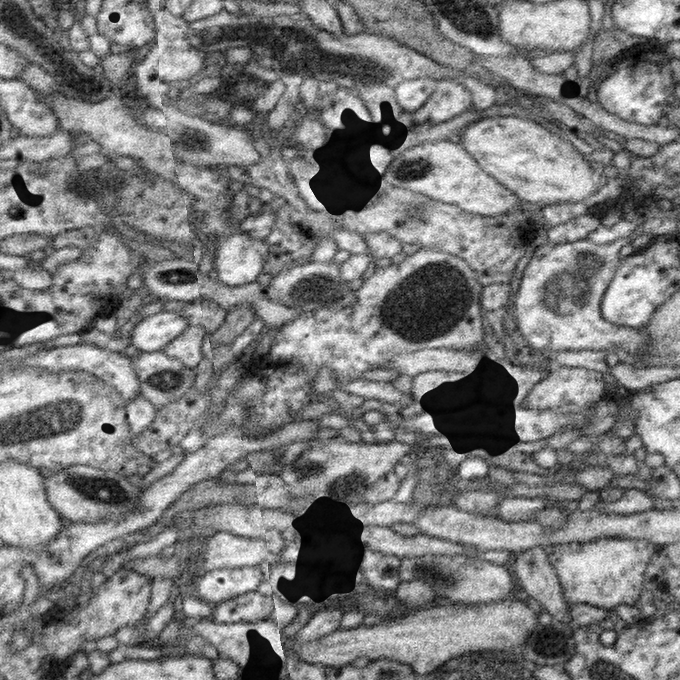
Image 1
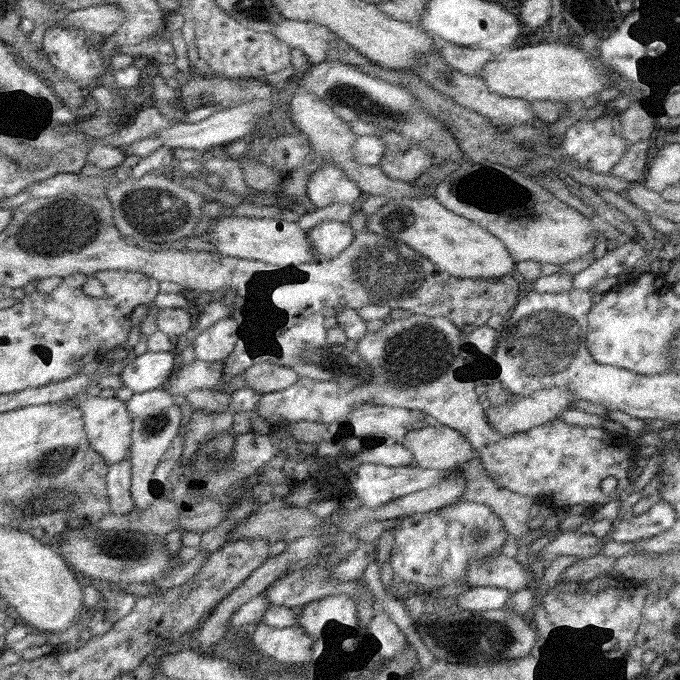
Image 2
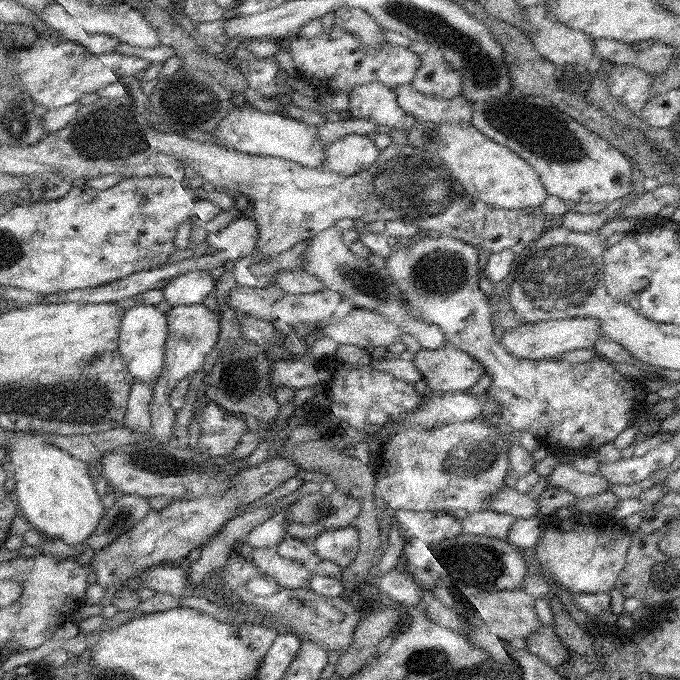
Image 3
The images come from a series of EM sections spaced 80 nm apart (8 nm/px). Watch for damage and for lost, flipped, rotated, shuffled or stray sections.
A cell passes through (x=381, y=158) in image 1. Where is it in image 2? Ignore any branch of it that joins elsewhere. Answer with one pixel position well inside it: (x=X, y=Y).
(x=328, y=239)

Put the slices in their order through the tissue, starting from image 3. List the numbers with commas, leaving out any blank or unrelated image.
3, 2, 1

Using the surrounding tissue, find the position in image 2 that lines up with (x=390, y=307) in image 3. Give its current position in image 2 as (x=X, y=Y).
(x=377, y=393)

